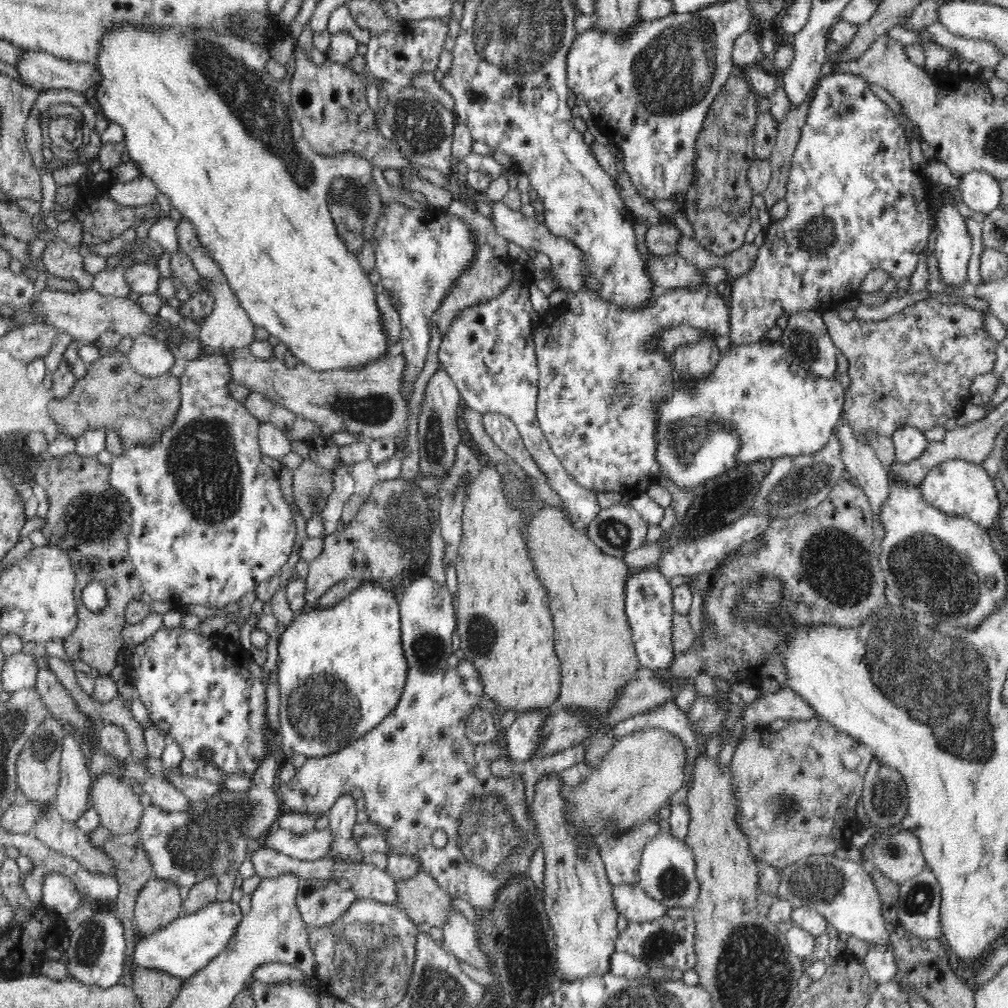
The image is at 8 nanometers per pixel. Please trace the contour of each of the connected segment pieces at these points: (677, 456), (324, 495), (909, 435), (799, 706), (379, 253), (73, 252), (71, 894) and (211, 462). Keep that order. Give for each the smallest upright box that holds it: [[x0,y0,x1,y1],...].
[[655,338,845,490],[293,459,333,518],[891,427,928,464],[741,687,817,729],[373,204,476,400],[42,237,94,289],[42,872,85,916],[109,217,297,611]]

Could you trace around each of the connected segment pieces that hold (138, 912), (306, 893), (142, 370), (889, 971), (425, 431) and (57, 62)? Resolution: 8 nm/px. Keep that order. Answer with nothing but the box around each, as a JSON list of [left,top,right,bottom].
[[134,879,184,937],[297,879,357,930],[126,334,176,377],[864,945,896,985],[418,366,463,476],[15,50,99,93]]

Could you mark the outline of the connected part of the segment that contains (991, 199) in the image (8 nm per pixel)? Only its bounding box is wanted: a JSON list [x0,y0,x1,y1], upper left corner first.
[959,171,1002,214]

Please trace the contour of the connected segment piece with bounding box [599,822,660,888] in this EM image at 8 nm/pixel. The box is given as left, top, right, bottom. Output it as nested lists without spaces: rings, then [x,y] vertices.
[[[658,822],[646,823],[626,834],[621,834],[618,838],[610,838],[608,842],[602,842],[602,846],[599,846],[599,853],[613,888],[622,884],[639,885],[639,864],[644,845],[659,832]]]

